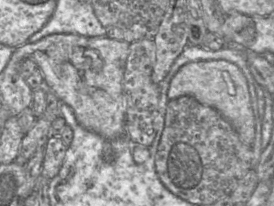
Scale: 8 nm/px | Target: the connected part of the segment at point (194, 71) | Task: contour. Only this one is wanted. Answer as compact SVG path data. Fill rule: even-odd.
M225 60L188 63L171 80L167 95L169 100L190 96L199 103L212 107L231 124L244 144L253 144L256 128L249 86L245 75L234 63Z

